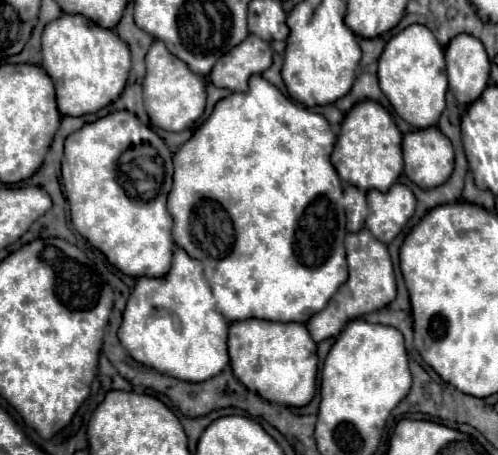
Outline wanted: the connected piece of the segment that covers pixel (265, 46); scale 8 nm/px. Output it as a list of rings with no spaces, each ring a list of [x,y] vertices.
[[[248,35],[242,45],[236,45],[226,53],[226,57],[220,57],[210,73],[210,81],[216,87],[226,87],[230,91],[248,91],[248,77],[254,73],[262,73],[272,65],[272,47],[268,41],[262,41],[260,37]]]

